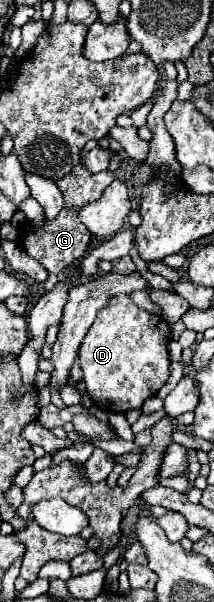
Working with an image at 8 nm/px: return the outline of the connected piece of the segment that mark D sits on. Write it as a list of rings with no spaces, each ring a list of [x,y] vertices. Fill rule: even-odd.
[[[118,295],[102,307],[80,345],[80,369],[84,373],[82,383],[86,385],[88,397],[102,411],[140,409],[148,397],[168,379],[168,341],[170,325],[140,307],[136,307],[128,295]]]

